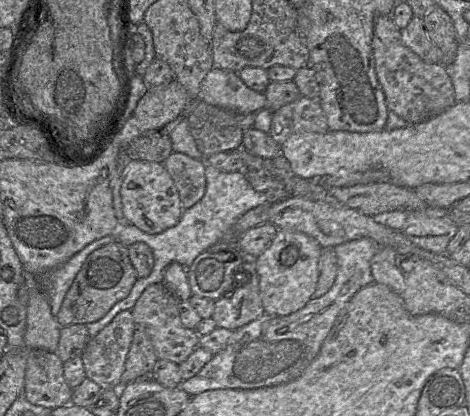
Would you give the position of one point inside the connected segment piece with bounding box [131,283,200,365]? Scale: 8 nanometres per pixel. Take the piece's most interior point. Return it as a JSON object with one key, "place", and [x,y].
{"place":[157,309]}

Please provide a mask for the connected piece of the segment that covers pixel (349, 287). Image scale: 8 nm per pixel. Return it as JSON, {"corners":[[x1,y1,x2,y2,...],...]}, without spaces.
{"corners":[[369,238,352,240,333,250,337,256,337,275,330,290,319,298,312,298,303,308,286,316,263,314,256,320,233,331,228,345,213,355,194,377,181,382,180,388,190,397,216,389,257,389,288,383,298,378,318,355,339,314,350,299,363,287,374,283,370,262,380,246]]}

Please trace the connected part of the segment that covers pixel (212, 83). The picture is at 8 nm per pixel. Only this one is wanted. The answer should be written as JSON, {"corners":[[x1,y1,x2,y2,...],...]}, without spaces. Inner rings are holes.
{"corners":[[216,67,205,76,197,98,237,114,255,114,265,109,267,102,265,95,250,89,237,72]]}

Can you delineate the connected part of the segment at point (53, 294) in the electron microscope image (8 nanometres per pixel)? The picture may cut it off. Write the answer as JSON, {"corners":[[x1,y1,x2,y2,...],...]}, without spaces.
{"corners":[[116,232,89,243,64,264,42,277,42,289,48,296,51,313,55,317,61,308,66,293,71,287,86,258,94,250,112,242,118,242,116,240]]}

